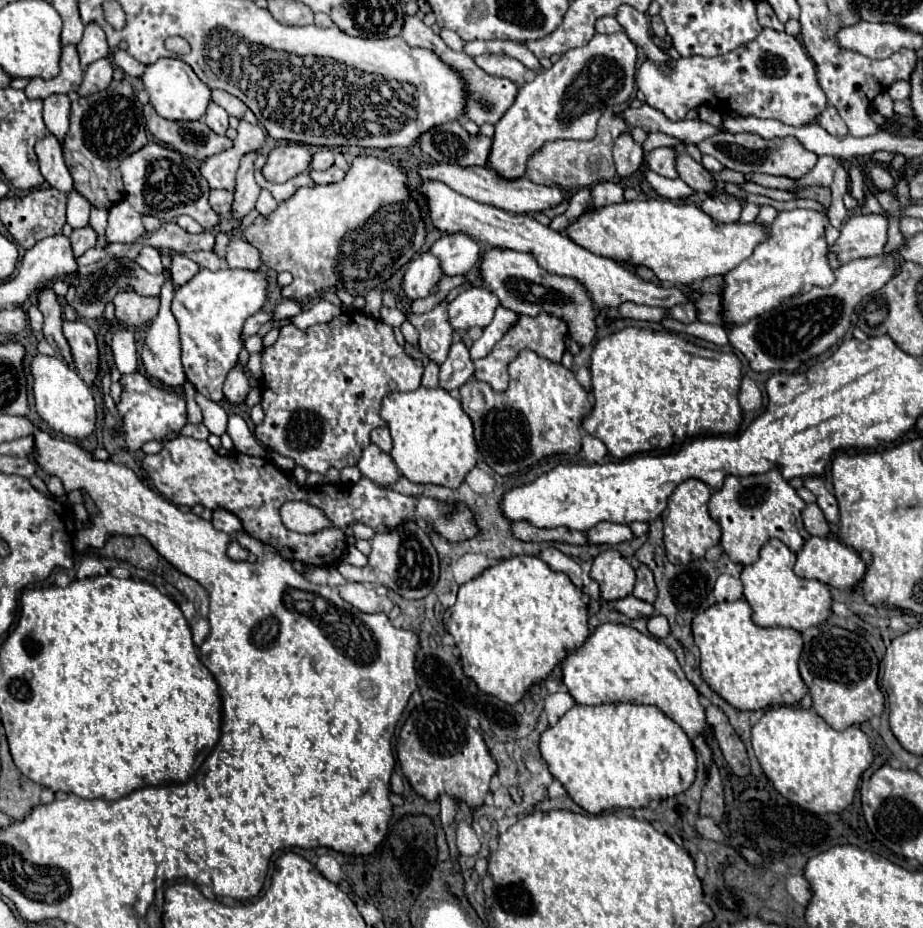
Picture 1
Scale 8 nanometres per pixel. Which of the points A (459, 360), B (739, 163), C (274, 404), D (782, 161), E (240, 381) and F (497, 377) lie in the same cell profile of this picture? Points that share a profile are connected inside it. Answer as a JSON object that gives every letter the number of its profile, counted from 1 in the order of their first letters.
{"A":1,"B":2,"C":3,"D":2,"E":4,"F":5}

